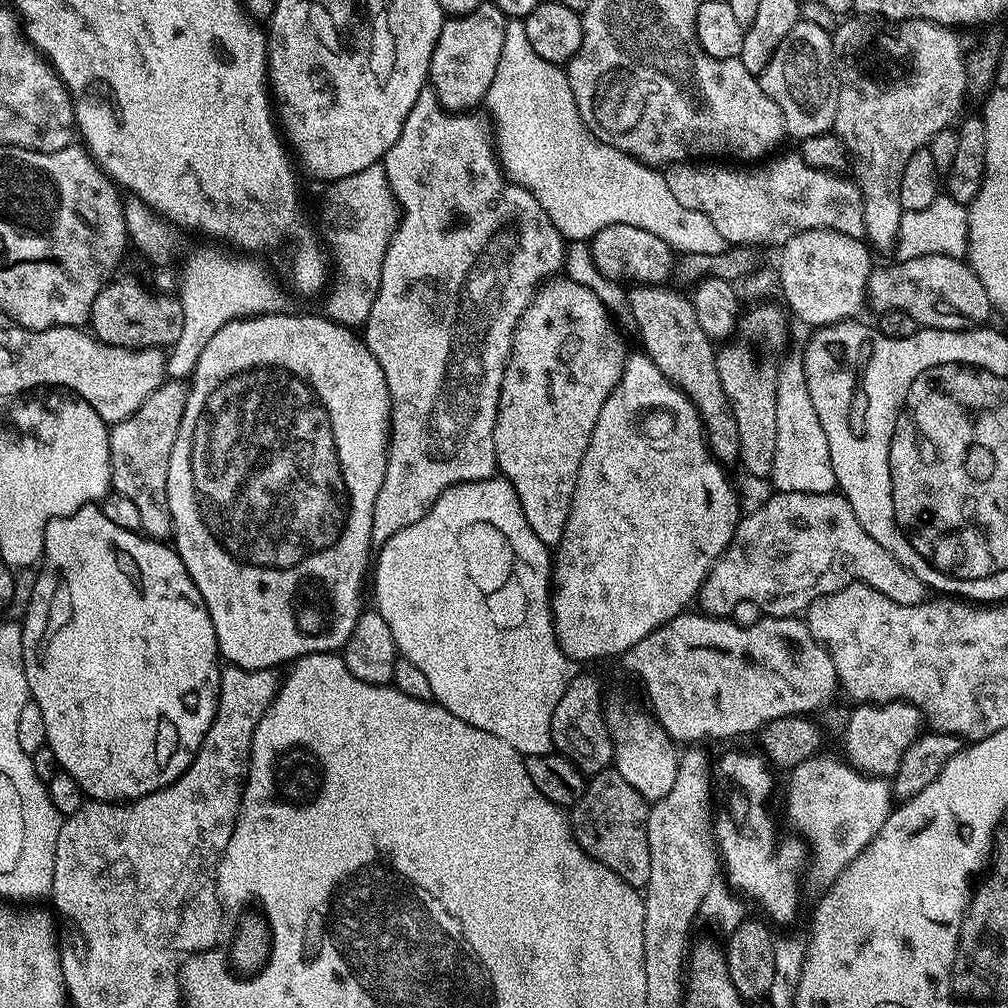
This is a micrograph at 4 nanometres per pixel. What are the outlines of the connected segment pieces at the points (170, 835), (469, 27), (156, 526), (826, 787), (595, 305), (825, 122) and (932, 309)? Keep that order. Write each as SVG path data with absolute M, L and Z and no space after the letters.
M235 666L225 667L220 673L220 699L216 701L216 717L212 719L210 730L204 735L204 741L201 742L200 749L197 750L196 756L192 760L192 765L175 782L167 784L159 792L151 792L148 796L141 796L139 800L128 803L85 802L82 810L78 810L78 814L67 817L61 823L58 842L56 843L56 857L52 867L50 895L52 895L53 902L56 903L57 910L62 915L69 916L80 927L81 934L88 939L88 964L92 967L89 969L94 970L95 974L103 974L106 970L110 970L111 960L116 957L120 944L122 942L130 942L130 928L134 926L136 917L129 910L134 905L154 902L154 898L164 897L168 893L168 887L170 886L170 874L183 870L185 866L205 865L215 855L221 853L222 850L226 850L226 842L230 839L230 832L235 829L240 795L246 783L246 769L252 759L254 732L258 730L258 722L262 722L262 718L268 713L268 707L272 705L272 699L276 697L278 691L278 678L276 682L276 675L277 673L271 668L250 670L249 668L237 668Z
M482 2L464 16L445 19L428 71L430 86L445 112L468 114L475 104L485 103L490 82L494 82L494 70L498 70L498 58L502 58L505 23L503 10L492 2Z
M165 382L144 399L142 406L138 406L134 414L111 425L110 428L112 488L126 494L126 498L130 498L134 506L138 506L138 515L142 517L140 527L143 535L161 542L167 541L173 535L166 478L182 414L186 414L188 394L189 389L183 383Z
M815 754L806 758L799 765L791 769L792 781L786 784L786 791L794 797L791 805L794 806L796 824L801 824L805 832L812 836L814 845L814 888L826 886L830 874L840 874L840 869L845 868L848 861L858 858L862 850L882 830L890 811L890 788L883 779L871 778L857 772L851 764L843 759L835 760L832 756Z
M560 278L549 279L532 297L512 332L512 352L504 365L494 426L499 471L516 488L526 522L540 541L549 546L559 545L564 536L582 458L594 434L598 414L602 414L602 406L618 386L626 365L624 340L612 325L603 302L576 280L556 279Z
M801 20L782 38L758 79L764 93L782 110L789 137L822 136L836 123L838 86L832 55L832 39L822 26Z
M924 256L900 260L896 264L888 264L885 268L873 267L868 275L868 291L866 300L877 308L877 313L905 312L916 319L917 325L925 328L963 328L966 322L976 326L993 311L992 299L986 294L981 282L971 267L963 259L952 256Z

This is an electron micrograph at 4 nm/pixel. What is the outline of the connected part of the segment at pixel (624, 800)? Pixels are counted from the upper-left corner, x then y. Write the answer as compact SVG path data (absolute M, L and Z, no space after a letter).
M609 766L587 781L584 796L574 808L576 839L637 890L643 889L650 878L649 807L649 801L615 767Z

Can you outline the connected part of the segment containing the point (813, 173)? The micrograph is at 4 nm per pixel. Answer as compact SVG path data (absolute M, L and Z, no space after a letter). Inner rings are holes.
M800 154L771 160L755 166L728 166L732 168L723 168L720 162L670 164L664 181L682 206L706 214L732 246L783 246L790 238L815 228L864 236L864 200L851 179L812 168Z

